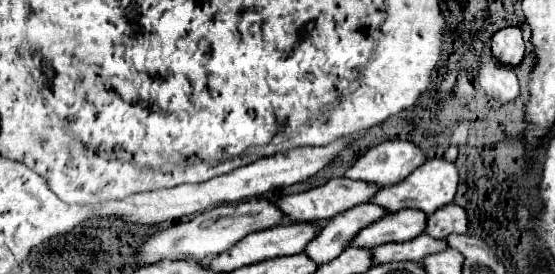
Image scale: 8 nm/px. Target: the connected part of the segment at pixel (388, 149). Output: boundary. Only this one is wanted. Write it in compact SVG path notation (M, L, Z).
M387 140L367 150L349 170L347 178L391 186L405 180L417 166L427 162L425 152L411 140Z

